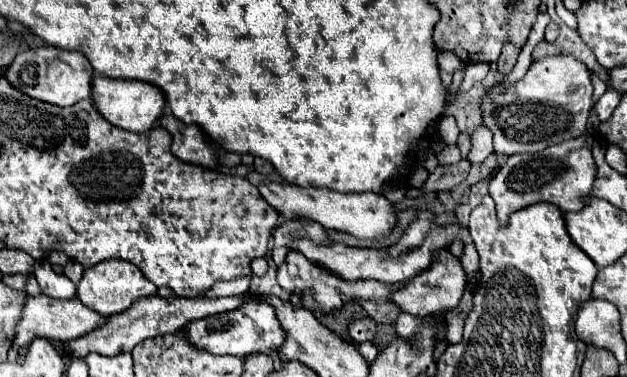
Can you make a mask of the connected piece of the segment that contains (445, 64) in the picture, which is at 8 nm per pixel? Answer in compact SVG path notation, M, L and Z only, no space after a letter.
M448 52L438 54L438 64L440 64L440 70L446 70L448 74L454 74L456 70L460 70L464 66L460 62L460 58L456 58L456 54L448 54Z

